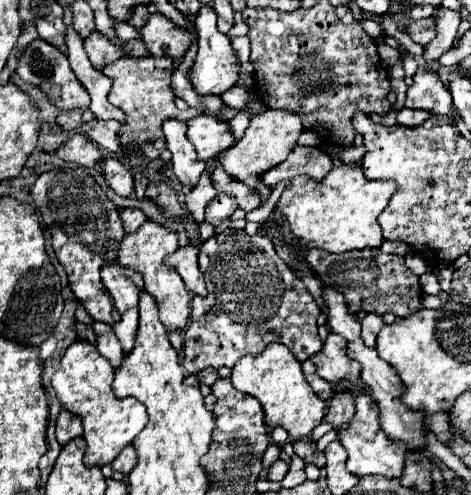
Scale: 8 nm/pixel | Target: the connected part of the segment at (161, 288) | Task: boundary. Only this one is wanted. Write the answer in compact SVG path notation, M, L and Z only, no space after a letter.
M146 221L136 233L126 235L122 239L120 253L118 253L118 265L130 267L144 277L144 287L156 299L160 321L166 325L168 331L182 331L190 317L190 293L186 291L180 275L176 275L172 267L164 265L164 257L174 253L176 249L178 249L178 235L174 231L166 231L164 227Z

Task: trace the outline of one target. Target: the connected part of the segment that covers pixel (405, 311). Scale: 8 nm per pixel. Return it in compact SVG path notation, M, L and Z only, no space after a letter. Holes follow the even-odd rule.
M312 249L312 251L308 251L306 253L306 261L308 261L308 265L318 273L318 277L326 283L326 285L330 285L330 287L336 287L336 289L342 289L342 293L344 293L344 299L346 299L346 305L348 305L348 311L350 313L360 313L360 311L364 311L364 313L376 313L376 315L384 315L384 313L394 313L396 317L408 317L408 315L412 315L412 313L416 313L422 305L422 287L420 287L420 281L418 281L418 277L410 271L410 269L406 269L406 265L404 265L404 257L400 257L400 255L386 255L386 253L382 253L382 251L374 251L374 249L364 249L364 251L350 251L350 253L340 253L340 255L334 255L334 253L324 253L324 251L318 251L318 249ZM374 255L374 259L376 259L376 265L378 265L378 269L380 269L380 277L376 279L376 283L372 283L372 287L366 287L366 285L362 285L362 257L372 257Z

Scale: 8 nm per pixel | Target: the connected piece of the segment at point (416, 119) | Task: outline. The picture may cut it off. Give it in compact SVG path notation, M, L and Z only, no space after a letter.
M400 109L398 113L398 125L404 127L418 127L420 123L424 123L430 115L426 111L412 111L412 109Z

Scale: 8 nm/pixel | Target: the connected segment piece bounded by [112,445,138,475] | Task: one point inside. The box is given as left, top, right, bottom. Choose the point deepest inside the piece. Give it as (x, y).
(126, 460)

